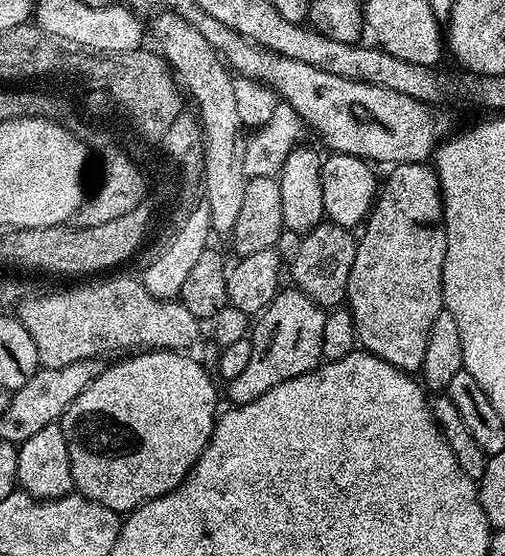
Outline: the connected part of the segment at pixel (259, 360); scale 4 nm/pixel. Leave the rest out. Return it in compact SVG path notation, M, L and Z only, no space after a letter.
M295 286L277 292L270 306L255 321L256 329L250 333L250 362L238 378L227 381L228 396L233 405L254 402L266 390L274 390L278 382L298 378L314 370L322 362L323 326L326 325L325 309L320 308L307 294Z

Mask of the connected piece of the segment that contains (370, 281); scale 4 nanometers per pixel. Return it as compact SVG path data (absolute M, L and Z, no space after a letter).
M431 163L423 164L397 164L391 169L388 181L383 181L379 189L376 203L372 206L372 211L368 213L368 219L363 225L356 242L356 257L354 266L350 266L350 282L348 283L348 295L346 304L352 311L354 326L356 327L356 338L359 347L365 352L374 354L390 366L409 374L416 374L424 367L426 358L426 342L430 338L430 326L434 326L434 318L445 311L444 295L442 294L442 266L446 258L446 234L444 233L444 199L440 197L440 179L436 177L435 167Z

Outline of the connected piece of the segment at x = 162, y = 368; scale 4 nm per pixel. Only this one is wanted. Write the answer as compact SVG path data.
M140 350L135 354L125 355L123 358L117 359L120 360L117 364L109 363L104 372L98 374L98 378L94 378L90 382L90 386L86 386L86 390L82 390L82 394L78 394L78 398L74 398L74 402L70 402L70 406L66 406L66 410L58 423L62 434L66 434L66 444L70 450L72 486L79 495L98 502L102 506L114 510L117 514L127 514L135 508L141 508L146 502L150 502L162 494L170 494L187 478L188 471L196 465L202 450L206 450L218 419L218 407L216 408L217 381L211 371L208 373L194 357L188 355L192 354L185 354L180 350Z

